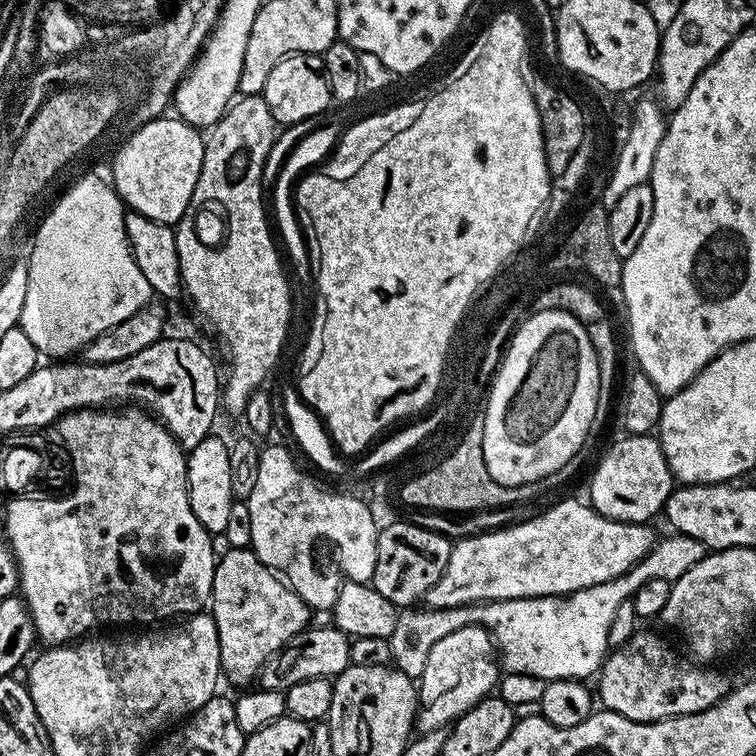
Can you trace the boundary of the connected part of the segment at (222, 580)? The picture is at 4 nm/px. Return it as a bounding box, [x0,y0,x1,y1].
[210,547,309,684]

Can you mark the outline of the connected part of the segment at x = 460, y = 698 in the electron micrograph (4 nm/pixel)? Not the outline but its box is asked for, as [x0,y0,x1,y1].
[415,624,502,732]

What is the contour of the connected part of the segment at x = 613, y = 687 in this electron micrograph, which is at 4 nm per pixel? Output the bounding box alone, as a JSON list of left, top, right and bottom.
[598,630,730,724]

